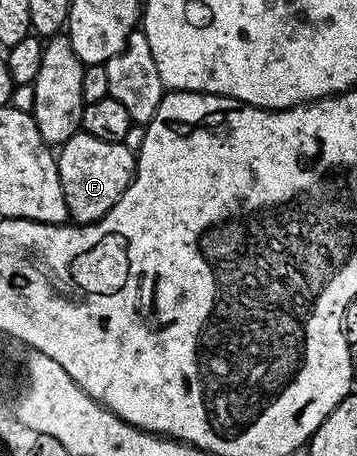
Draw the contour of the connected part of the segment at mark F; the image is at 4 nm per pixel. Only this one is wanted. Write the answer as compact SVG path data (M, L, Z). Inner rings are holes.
M82 130L59 145L56 165L62 178L62 194L66 194L69 217L77 224L92 224L105 216L116 205L118 198L122 198L122 194L136 175L136 158L137 153L128 149L123 143L102 142L102 138L94 138L94 134L86 134Z

